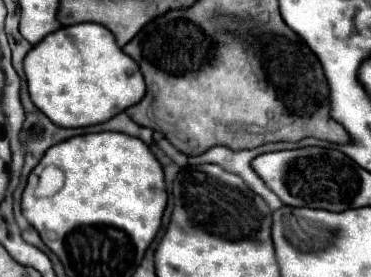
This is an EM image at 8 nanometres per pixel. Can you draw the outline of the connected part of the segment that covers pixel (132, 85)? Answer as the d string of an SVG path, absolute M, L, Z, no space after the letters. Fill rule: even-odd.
M97 23L61 27L31 47L23 59L33 105L59 127L87 127L109 121L145 95L137 63L121 51L113 33Z

